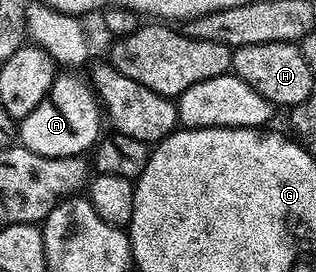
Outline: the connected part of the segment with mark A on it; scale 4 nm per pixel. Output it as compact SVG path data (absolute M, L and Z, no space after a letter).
M57 76L48 97L30 115L19 118L18 141L43 157L79 157L87 154L102 136L102 106L89 82L80 77Z

